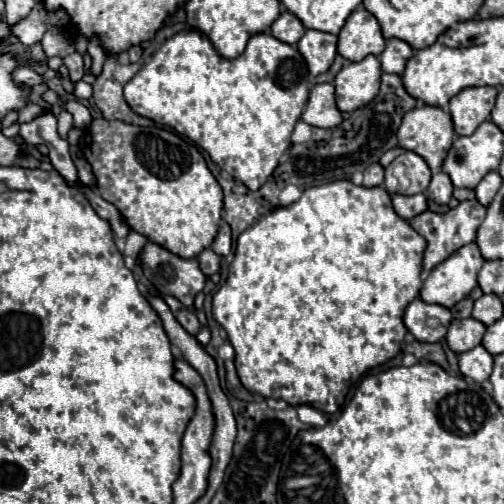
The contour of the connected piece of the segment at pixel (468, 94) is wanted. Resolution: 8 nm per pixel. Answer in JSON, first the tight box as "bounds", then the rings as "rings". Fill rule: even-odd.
{"bounds":[450,86,498,136],"rings":[[[494,86],[464,88],[450,100],[450,114],[454,132],[458,136],[470,136],[480,122],[490,118],[498,90]]]}

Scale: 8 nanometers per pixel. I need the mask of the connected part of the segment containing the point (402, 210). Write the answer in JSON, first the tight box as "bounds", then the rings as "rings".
{"bounds":[392,194,428,220],"rings":[[[394,194],[392,204],[394,204],[396,214],[400,214],[400,218],[404,218],[404,220],[412,220],[414,216],[428,210],[428,202],[426,202],[424,194],[414,194],[414,196]]]}

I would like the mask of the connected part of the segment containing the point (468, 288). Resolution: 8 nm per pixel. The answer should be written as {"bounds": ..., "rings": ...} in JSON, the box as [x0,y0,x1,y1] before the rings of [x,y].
{"bounds":[420,242,484,308],"rings":[[[476,242],[460,246],[444,262],[430,270],[420,290],[420,298],[424,298],[424,302],[452,308],[474,290],[482,264],[484,258]]]}

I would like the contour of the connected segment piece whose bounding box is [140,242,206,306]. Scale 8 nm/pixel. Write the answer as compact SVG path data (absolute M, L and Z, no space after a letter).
M148 242L140 252L140 266L162 294L178 298L184 306L194 304L194 296L202 292L206 282L196 258L180 258L154 242Z

